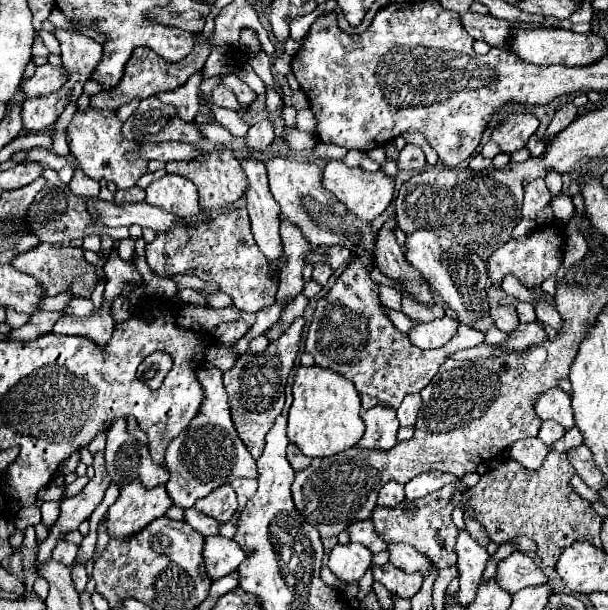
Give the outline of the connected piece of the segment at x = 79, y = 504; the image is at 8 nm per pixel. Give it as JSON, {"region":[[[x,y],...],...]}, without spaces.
{"region":[[[103,453],[95,455],[93,461],[95,467],[95,477],[87,483],[87,487],[69,499],[61,501],[61,513],[59,519],[49,527],[49,535],[43,541],[37,541],[37,553],[35,553],[35,573],[39,573],[39,565],[51,559],[51,553],[55,549],[55,543],[59,543],[67,533],[75,531],[81,521],[89,519],[93,509],[101,503],[107,487],[109,487],[109,477],[105,471],[105,459]]]}

